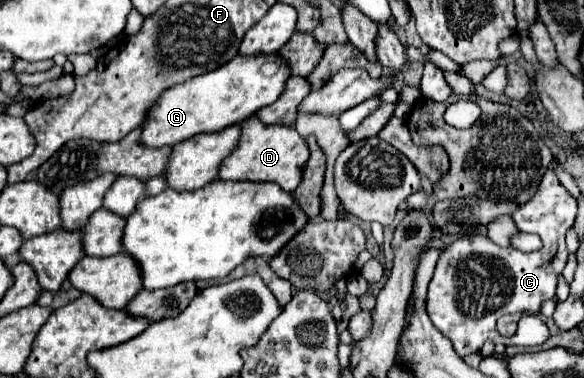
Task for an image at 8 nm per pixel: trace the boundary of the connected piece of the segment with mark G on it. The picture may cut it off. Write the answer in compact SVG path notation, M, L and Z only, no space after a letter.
M237 55L229 63L201 77L193 77L181 85L167 89L153 109L147 113L147 121L141 129L141 145L145 147L173 147L199 133L217 133L231 127L257 109L267 107L279 99L289 79L289 67L279 55L257 55L241 57Z

